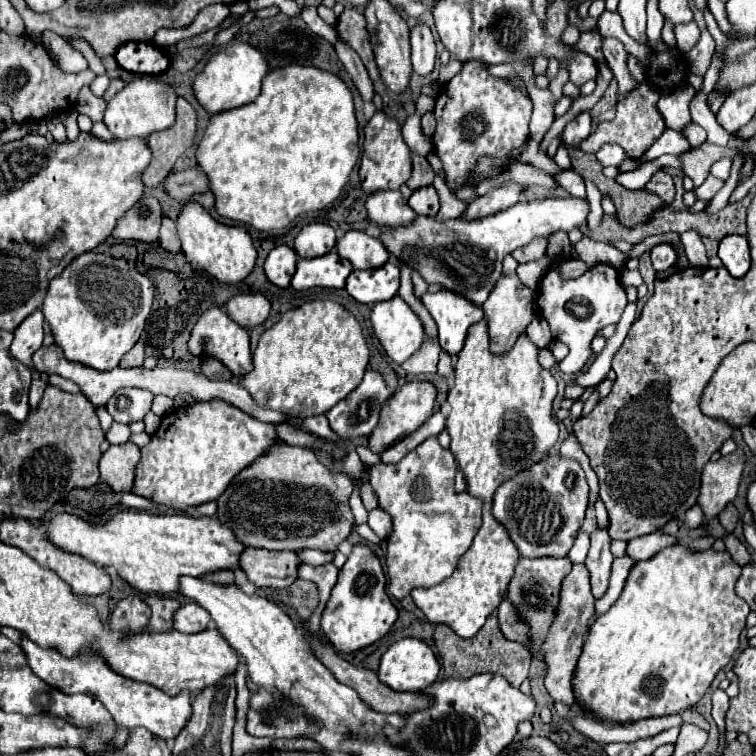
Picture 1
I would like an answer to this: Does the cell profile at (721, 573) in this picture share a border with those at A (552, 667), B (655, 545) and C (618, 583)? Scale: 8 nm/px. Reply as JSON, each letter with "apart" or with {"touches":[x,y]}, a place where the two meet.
{"A":{"touches":[577,662]},"B":{"touches":[659,551]},"C":{"touches":[619,594]}}

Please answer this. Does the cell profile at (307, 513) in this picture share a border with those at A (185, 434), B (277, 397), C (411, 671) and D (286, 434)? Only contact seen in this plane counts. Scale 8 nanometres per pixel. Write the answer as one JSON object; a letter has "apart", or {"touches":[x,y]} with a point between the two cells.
{"A":{"touches":[245,468]},"B":"apart","C":"apart","D":{"touches":[294,445]}}

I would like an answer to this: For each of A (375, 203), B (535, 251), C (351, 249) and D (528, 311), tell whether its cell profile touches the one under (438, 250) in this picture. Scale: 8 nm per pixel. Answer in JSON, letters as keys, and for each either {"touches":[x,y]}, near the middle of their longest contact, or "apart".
{"A":{"touches":[398,225]},"B":{"touches":[528,243]},"C":{"touches":[385,248]},"D":{"touches":[491,291]}}

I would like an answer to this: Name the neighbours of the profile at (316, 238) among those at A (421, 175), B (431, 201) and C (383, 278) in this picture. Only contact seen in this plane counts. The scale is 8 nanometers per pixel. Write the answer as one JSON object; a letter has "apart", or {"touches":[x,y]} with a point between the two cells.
{"A":"apart","B":"apart","C":"apart"}

